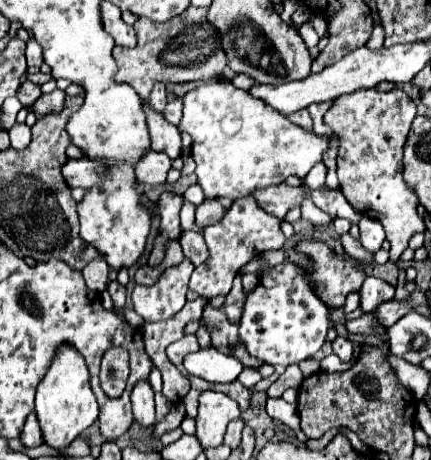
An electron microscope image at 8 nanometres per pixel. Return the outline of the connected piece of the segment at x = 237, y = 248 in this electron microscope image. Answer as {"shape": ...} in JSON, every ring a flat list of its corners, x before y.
{"shape":[[242,197,240,201,234,201,218,223,206,225,202,229,202,235,204,235,210,255,202,265,194,269,190,277,190,289,208,301,218,295,226,295,228,289,232,287,232,279,236,277,236,271,244,263,248,263,254,255,268,251,268,249,280,249,286,241,280,229,280,219,266,213,256,203,254,197]]}

